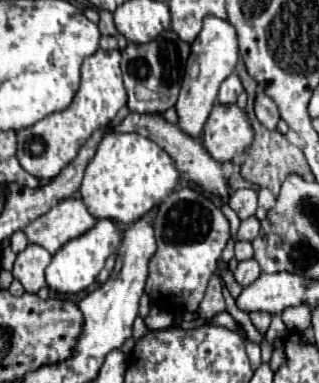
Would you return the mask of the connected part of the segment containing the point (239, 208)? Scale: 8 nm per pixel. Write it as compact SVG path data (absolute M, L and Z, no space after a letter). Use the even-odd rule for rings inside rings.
M238 189L232 193L228 205L238 213L240 219L252 217L258 207L258 193L254 189Z

